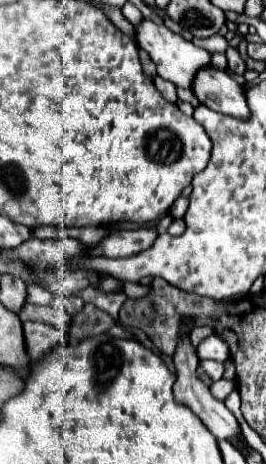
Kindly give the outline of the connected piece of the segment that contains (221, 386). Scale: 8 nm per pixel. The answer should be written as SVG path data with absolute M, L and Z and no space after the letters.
M219 379L219 381L215 381L215 383L211 385L211 393L213 393L213 397L219 399L219 401L225 401L231 391L233 391L233 383L227 381L227 379Z

